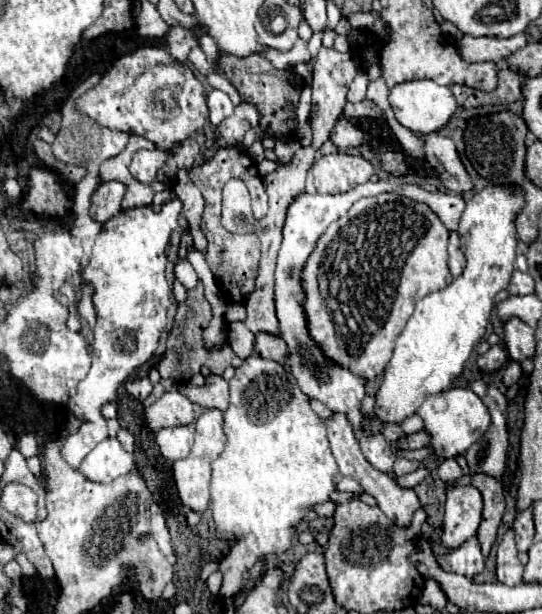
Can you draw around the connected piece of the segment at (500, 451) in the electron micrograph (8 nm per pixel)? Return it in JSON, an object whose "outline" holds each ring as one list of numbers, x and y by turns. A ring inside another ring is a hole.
{"outline":[[491,386,483,400,491,412,491,426,477,440,477,444,465,452,465,458,467,458,471,474,483,472,483,474,493,474,495,478,499,478,505,470,507,446,509,446,507,428,505,428,507,398,499,388]]}

